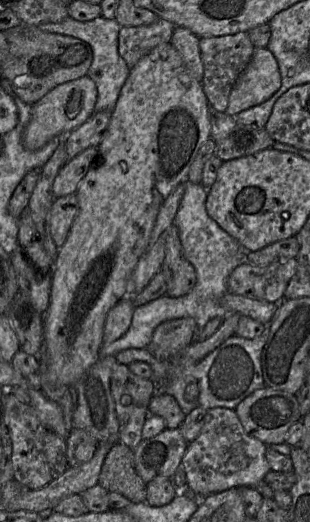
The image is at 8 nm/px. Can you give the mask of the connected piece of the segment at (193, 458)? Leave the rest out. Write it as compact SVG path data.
M225 407L208 409L205 423L199 435L188 444L181 466L186 473L186 488L199 497L243 487L256 488L263 498L273 498L274 495L274 491L264 481L265 475L271 471L266 459L266 444L246 433L234 409Z

